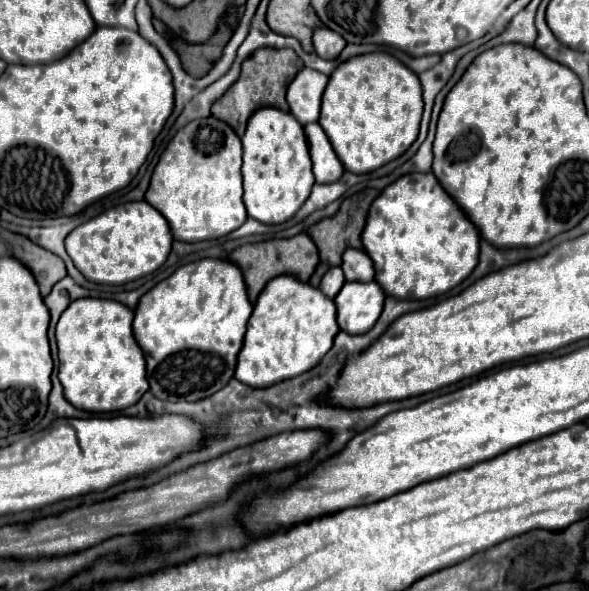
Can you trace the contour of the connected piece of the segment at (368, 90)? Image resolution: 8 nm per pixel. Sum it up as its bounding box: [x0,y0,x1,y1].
[319,52,423,174]

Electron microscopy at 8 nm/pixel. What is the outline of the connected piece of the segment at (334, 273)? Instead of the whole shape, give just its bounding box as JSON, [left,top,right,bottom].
[319,268,345,298]

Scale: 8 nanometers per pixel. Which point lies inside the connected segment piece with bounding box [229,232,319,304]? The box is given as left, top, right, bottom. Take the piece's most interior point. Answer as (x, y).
(297, 256)

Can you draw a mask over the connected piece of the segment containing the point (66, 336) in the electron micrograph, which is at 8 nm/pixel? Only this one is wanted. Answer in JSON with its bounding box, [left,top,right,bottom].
[57,298,149,412]

